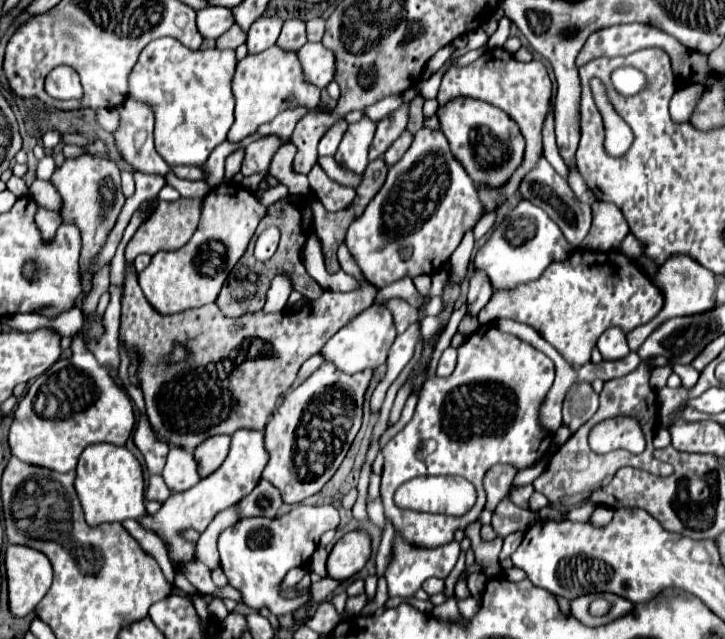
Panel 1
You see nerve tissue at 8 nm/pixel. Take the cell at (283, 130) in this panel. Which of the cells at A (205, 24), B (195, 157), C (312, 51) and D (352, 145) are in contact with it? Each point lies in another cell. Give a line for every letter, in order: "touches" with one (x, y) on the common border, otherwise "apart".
A: apart
B: apart
C: apart
D: apart

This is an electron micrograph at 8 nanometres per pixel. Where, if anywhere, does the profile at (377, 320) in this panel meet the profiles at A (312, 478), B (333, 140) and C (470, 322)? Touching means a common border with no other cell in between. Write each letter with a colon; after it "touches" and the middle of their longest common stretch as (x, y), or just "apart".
A: touches (345, 372)
B: apart
C: apart

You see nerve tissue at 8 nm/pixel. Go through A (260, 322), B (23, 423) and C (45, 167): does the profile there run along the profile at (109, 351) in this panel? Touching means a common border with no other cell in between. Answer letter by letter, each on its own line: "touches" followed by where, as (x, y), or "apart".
A: touches (119, 316)
B: touches (95, 356)
C: apart

